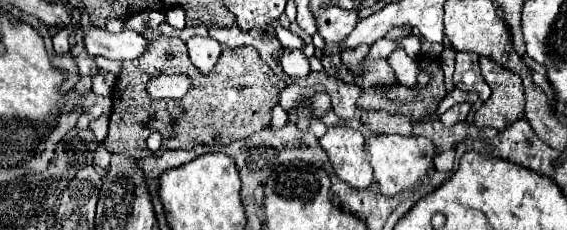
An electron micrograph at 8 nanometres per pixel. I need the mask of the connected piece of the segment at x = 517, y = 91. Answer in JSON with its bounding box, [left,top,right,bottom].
[475,57,525,129]

